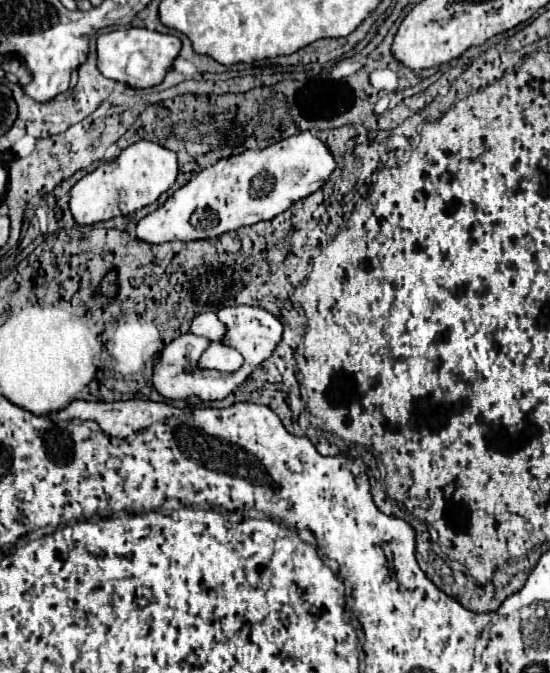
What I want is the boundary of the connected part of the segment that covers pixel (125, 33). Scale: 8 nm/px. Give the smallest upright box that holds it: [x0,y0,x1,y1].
[96,27,180,89]

